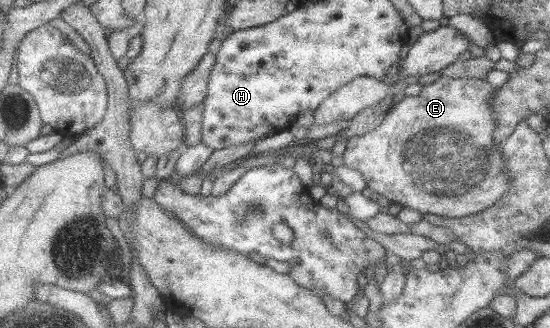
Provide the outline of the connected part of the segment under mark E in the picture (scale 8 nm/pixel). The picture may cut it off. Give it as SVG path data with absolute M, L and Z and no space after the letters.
M439 76L435 81L421 85L419 94L404 96L402 100L399 100L399 102L387 112L387 116L383 118L381 124L379 124L373 132L347 139L347 146L341 155L343 165L347 167L348 170L359 173L363 180L365 180L366 188L369 188L391 203L397 203L403 207L417 210L421 215L429 213L440 217L461 218L467 215L477 214L493 206L497 200L503 197L503 194L509 189L509 186L511 186L510 176L507 176L505 170L503 170L505 162L503 162L503 158L501 158L501 152L499 152L500 148L496 144L493 144L493 138L491 138L493 129L495 129L493 110L491 110L491 101L493 101L494 94L496 94L495 86L490 85L485 79L469 77L457 77L452 79Z

